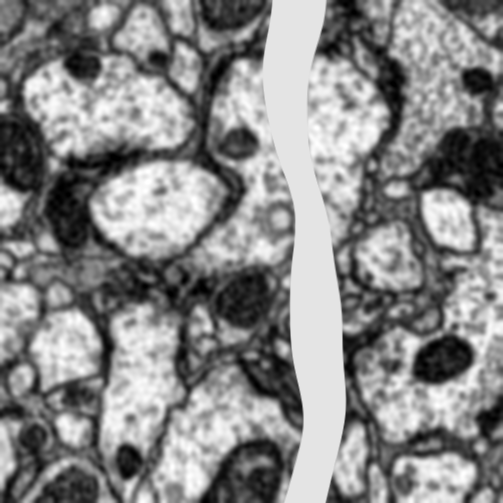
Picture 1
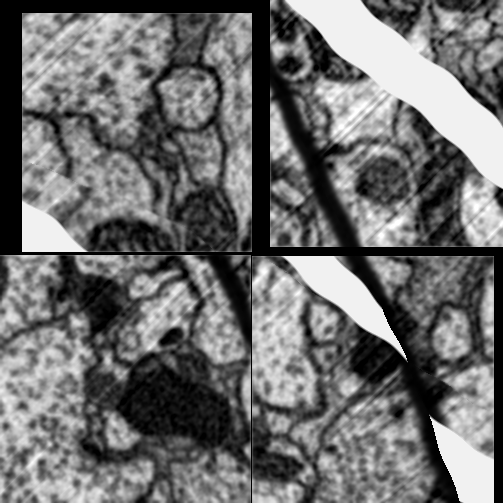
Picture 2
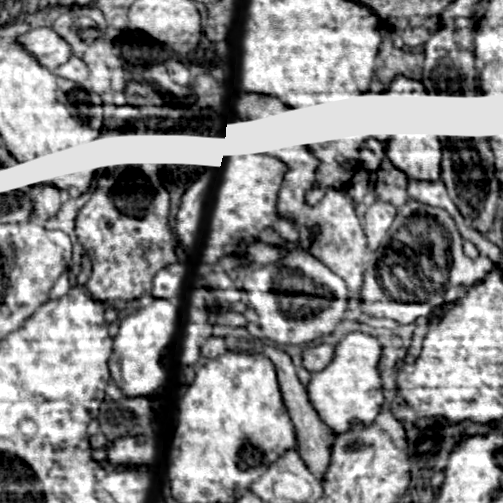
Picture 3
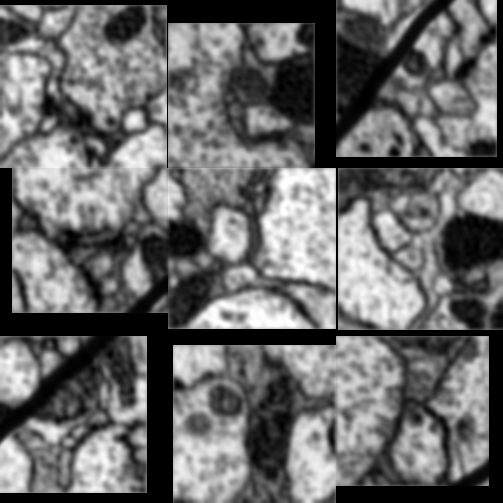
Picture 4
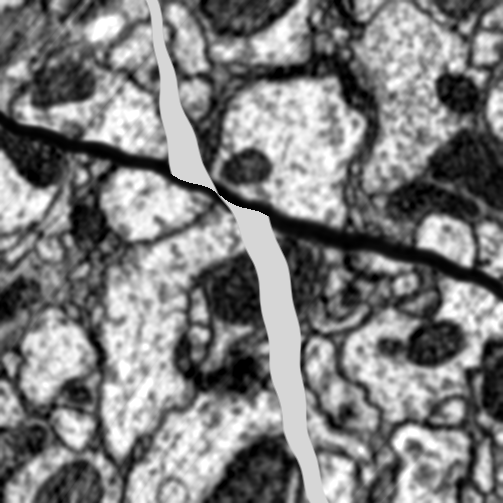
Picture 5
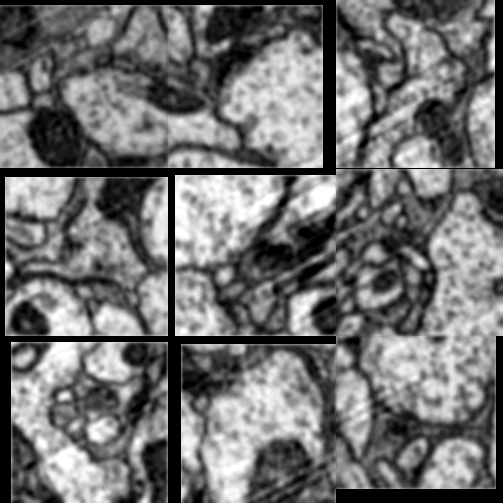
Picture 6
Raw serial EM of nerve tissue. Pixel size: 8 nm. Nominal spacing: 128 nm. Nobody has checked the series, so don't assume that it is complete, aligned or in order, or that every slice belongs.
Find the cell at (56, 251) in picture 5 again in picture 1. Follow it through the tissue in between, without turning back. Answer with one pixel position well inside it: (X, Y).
(20, 249)

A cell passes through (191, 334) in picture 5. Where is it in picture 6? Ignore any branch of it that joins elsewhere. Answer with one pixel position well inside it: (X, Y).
(238, 349)

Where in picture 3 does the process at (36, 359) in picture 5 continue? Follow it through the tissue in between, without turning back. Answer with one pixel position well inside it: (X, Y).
(149, 347)

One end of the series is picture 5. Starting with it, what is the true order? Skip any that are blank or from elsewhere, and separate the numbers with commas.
5, 1, 6, 3, 4, 2

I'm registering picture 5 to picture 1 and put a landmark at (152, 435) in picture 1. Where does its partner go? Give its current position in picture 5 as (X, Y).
(150, 431)

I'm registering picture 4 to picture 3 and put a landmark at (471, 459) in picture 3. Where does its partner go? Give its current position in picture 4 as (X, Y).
(312, 448)

